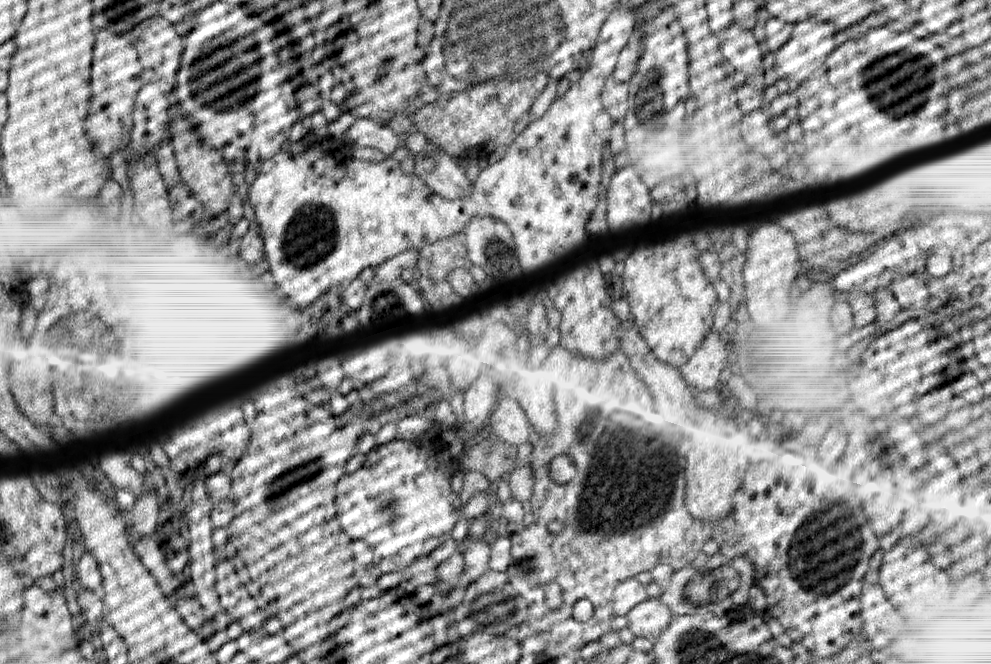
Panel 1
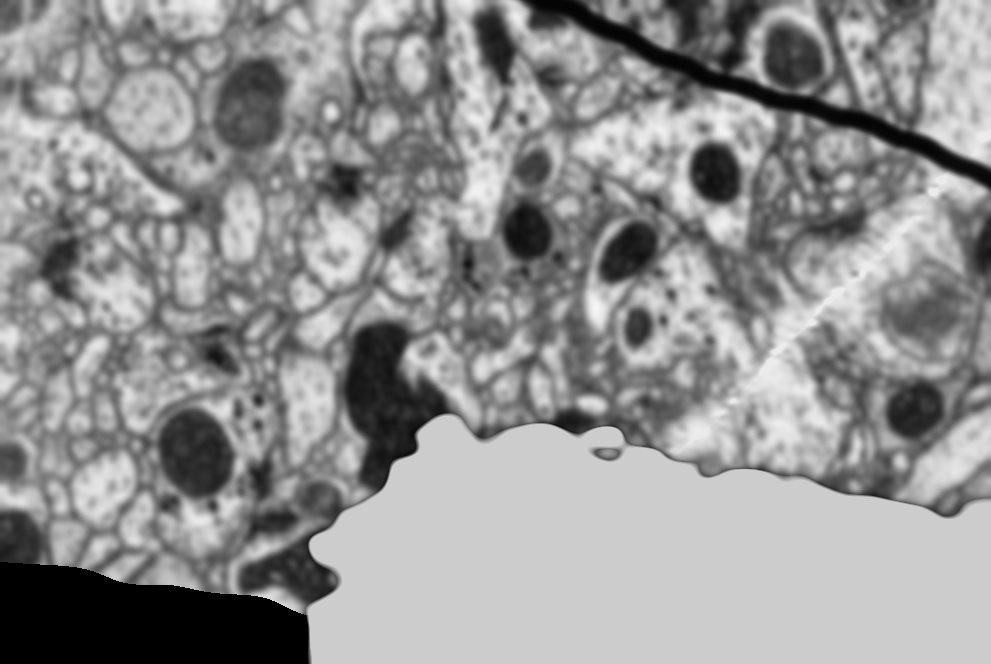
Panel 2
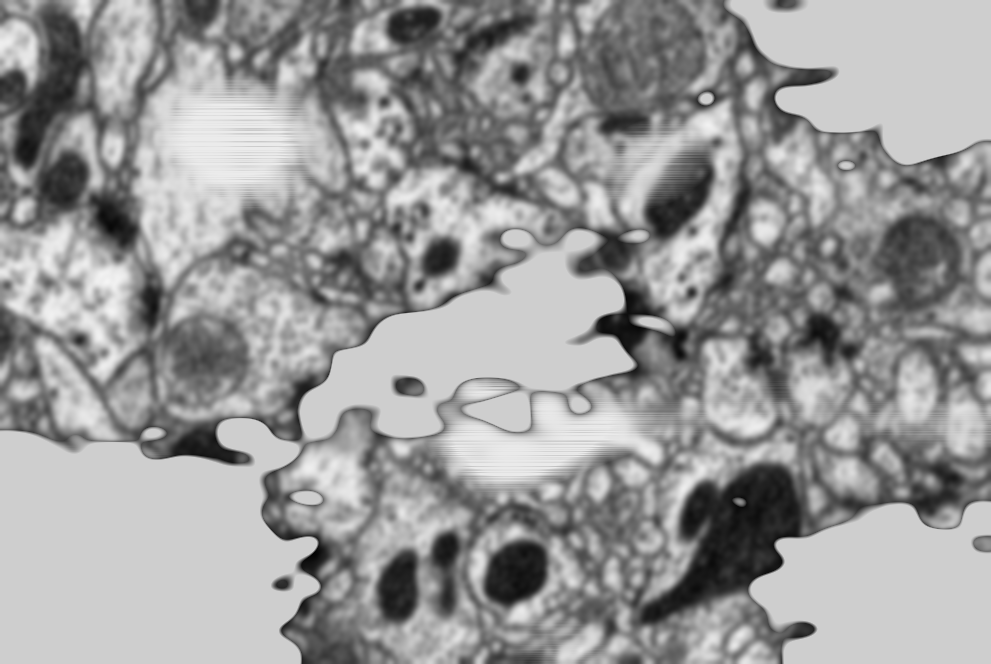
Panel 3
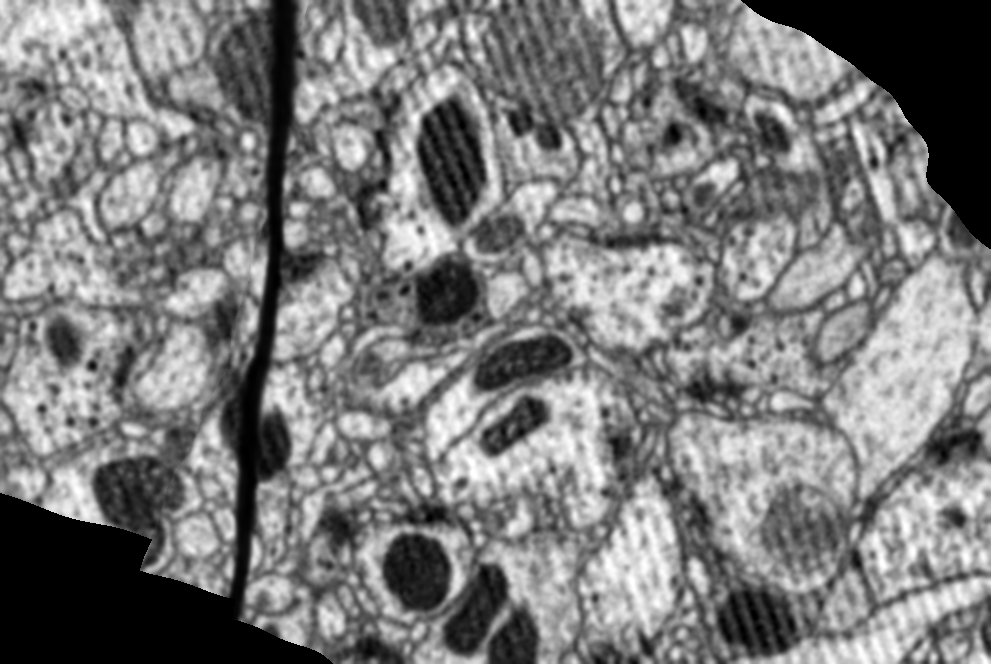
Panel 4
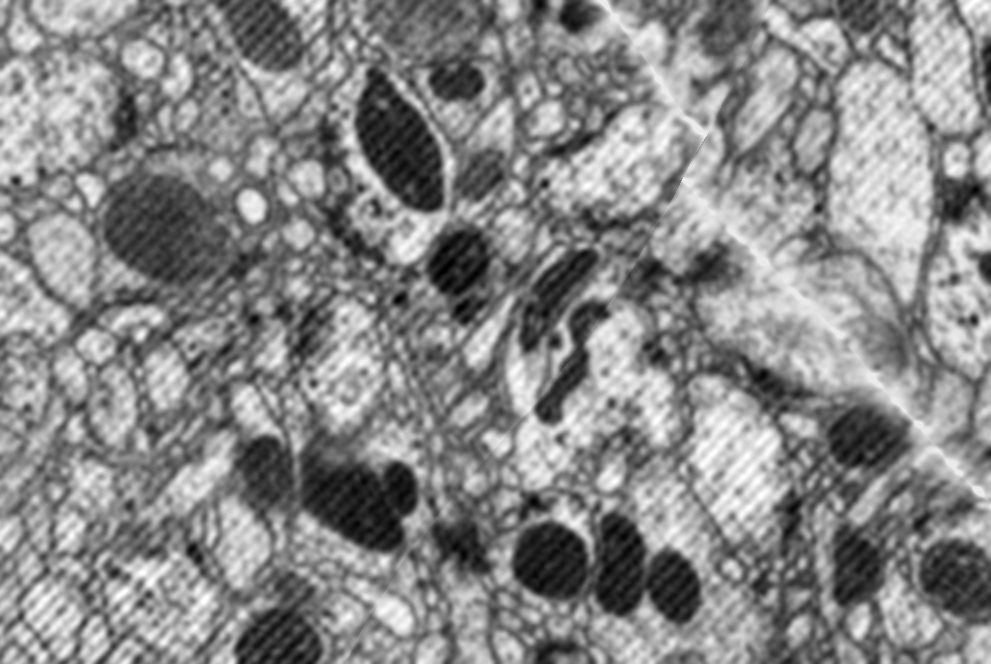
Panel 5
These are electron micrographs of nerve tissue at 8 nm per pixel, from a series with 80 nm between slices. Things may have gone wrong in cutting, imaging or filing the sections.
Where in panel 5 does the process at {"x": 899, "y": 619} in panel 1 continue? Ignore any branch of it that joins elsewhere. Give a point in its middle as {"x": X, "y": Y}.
{"x": 95, "y": 640}

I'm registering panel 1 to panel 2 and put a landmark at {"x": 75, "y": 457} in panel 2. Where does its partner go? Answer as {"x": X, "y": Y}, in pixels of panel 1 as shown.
{"x": 947, "y": 561}

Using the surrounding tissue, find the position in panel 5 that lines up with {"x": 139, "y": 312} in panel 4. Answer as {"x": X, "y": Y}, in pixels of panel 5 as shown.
{"x": 186, "y": 494}

